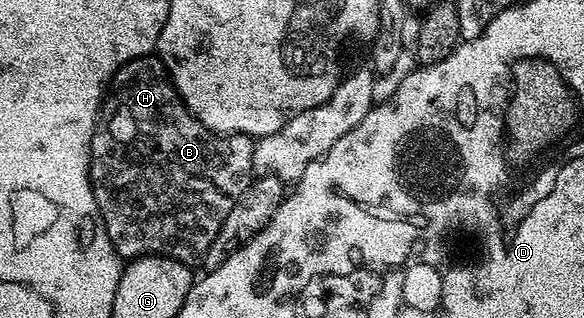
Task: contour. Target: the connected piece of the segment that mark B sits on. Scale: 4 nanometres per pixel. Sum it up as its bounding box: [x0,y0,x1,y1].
[90,115,257,262]

